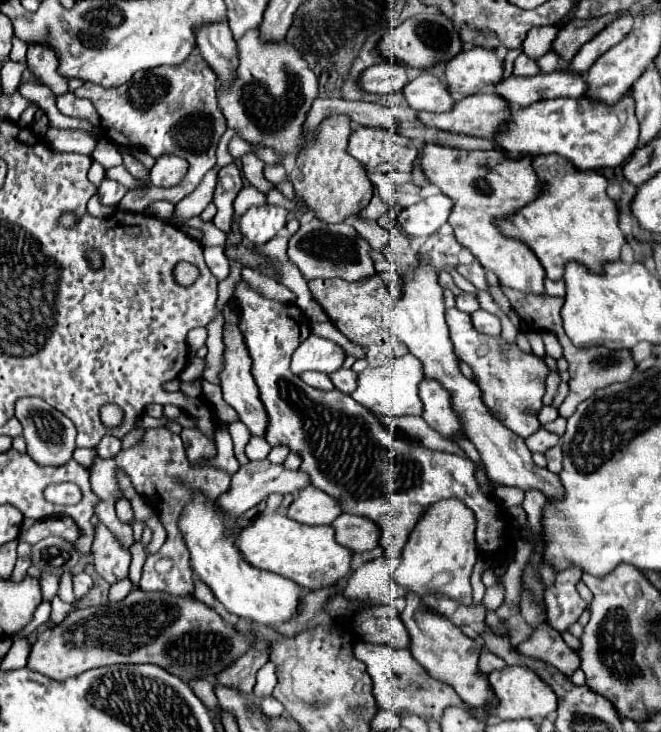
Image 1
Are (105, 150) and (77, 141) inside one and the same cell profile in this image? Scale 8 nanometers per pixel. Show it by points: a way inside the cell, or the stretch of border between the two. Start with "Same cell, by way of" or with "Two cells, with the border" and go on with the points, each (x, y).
Two cells, with the border (91, 156), (92, 152), (94, 151), (94, 148), (96, 148), (96, 144), (98, 144), (99, 142), (100, 136)

